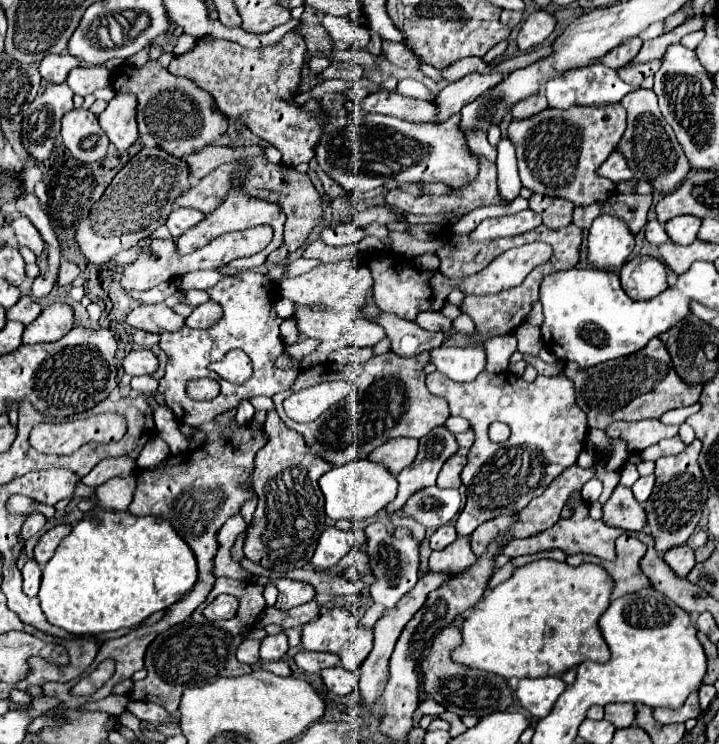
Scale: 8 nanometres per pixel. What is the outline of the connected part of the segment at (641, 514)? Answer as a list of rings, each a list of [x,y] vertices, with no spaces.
[[[617,486],[611,494],[611,498],[603,504],[603,518],[607,526],[623,528],[629,532],[643,530],[647,518],[643,506],[635,500],[631,488]]]

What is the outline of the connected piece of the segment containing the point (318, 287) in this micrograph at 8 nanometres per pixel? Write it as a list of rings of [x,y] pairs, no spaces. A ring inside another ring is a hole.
[[[343,260],[337,264],[317,266],[307,274],[283,280],[279,284],[281,296],[291,298],[299,306],[297,314],[295,314],[299,334],[321,340],[319,348],[311,356],[303,358],[301,368],[323,364],[333,350],[339,350],[345,346],[361,346],[361,348],[363,346],[375,346],[379,340],[385,338],[385,330],[379,324],[361,316],[361,312],[359,312],[363,302],[365,302],[365,294],[373,286],[371,280],[373,278],[371,278],[371,272],[367,266],[359,264],[357,260]],[[307,302],[323,302],[327,306],[327,310],[325,312],[313,312],[307,308]]]

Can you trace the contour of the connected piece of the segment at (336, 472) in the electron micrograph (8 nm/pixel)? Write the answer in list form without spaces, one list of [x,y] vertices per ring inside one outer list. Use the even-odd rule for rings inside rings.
[[[351,460],[345,466],[335,466],[319,478],[321,492],[325,496],[325,514],[331,520],[365,520],[383,510],[397,494],[397,478],[381,464],[369,460]]]

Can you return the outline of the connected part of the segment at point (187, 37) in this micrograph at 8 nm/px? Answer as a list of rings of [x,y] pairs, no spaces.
[[[183,34],[183,36],[179,36],[179,40],[177,40],[175,48],[173,48],[173,54],[179,56],[179,54],[189,52],[189,50],[195,46],[195,42],[197,42],[197,38],[191,36],[191,34]]]

